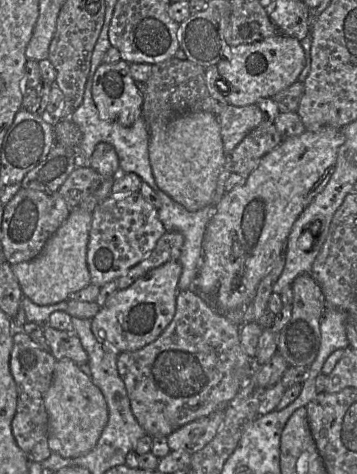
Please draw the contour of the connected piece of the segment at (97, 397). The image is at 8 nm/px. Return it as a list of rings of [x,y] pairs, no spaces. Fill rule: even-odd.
[[[62,358],[55,365],[52,383],[45,396],[48,413],[48,444],[64,458],[76,458],[91,451],[108,422],[108,406],[101,390],[73,360]]]

